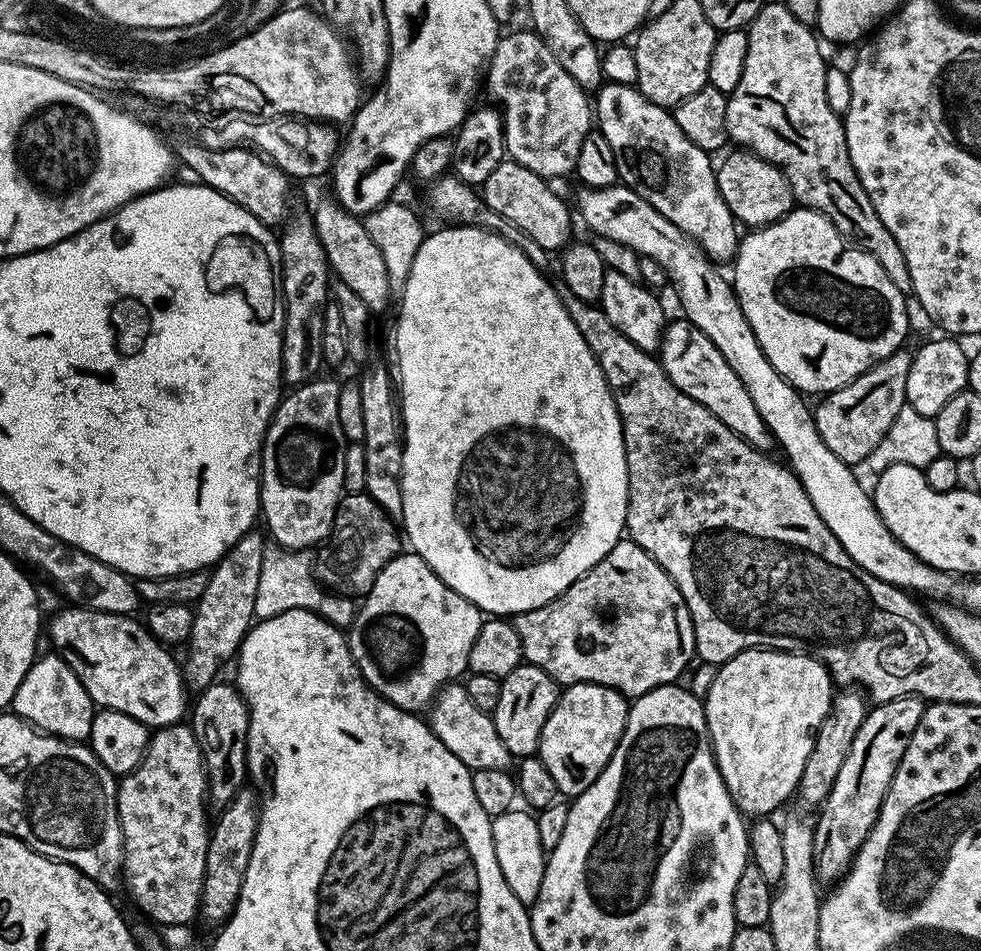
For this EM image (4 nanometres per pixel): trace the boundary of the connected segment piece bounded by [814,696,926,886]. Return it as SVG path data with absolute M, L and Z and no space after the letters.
M899 696L890 702L869 707L862 726L858 726L858 734L854 734L854 746L850 746L850 754L846 754L846 762L842 762L842 770L838 770L838 778L834 778L834 786L819 809L820 821L815 821L814 824L816 879L821 885L828 886L839 881L840 877L851 868L852 861L856 858L856 851L860 849L862 842L866 842L872 827L876 825L876 815L880 813L890 782L898 770L898 762L906 746L910 746L910 738L914 738L914 730L918 730L918 722L922 722L925 707L925 701L919 696Z

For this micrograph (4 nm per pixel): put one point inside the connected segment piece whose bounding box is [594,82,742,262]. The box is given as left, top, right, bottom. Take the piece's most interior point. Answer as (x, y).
(652, 156)

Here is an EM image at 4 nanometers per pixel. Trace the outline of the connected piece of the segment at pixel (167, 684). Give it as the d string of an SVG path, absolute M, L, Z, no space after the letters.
M83 606L64 607L68 608L62 609L49 624L47 621L46 636L52 639L52 644L56 647L53 648L55 655L62 657L70 666L70 670L78 674L82 686L90 694L93 705L130 714L130 718L138 718L138 722L142 722L150 730L179 724L185 719L186 685L181 665L168 653L171 651L165 645L148 633L147 627L139 619L131 615L119 616L99 612Z

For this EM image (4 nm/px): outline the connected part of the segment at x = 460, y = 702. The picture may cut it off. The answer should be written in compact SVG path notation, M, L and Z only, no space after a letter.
M463 683L446 684L437 692L434 703L427 709L426 723L438 742L442 742L442 746L446 746L446 750L450 750L450 754L454 754L454 758L462 761L467 768L508 768L513 763L514 757L508 753L506 746L502 746L502 738L498 738L491 715L474 706Z

